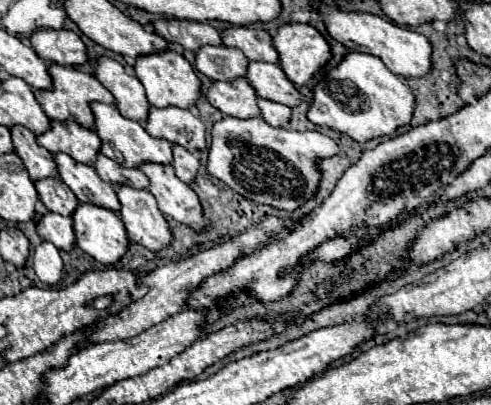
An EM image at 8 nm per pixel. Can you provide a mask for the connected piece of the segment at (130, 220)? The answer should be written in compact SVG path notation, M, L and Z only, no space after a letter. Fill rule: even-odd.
M116 185L116 195L122 203L118 215L130 241L140 243L150 251L158 251L170 243L172 235L168 231L168 223L148 189Z

